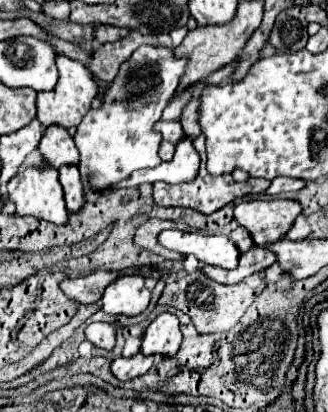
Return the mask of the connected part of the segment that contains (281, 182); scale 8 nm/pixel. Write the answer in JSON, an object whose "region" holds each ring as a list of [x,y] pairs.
{"region":[[[277,176],[271,180],[271,186],[267,190],[267,194],[275,196],[279,192],[287,192],[287,190],[301,190],[307,184],[307,180],[303,178],[287,178],[287,176]]]}

